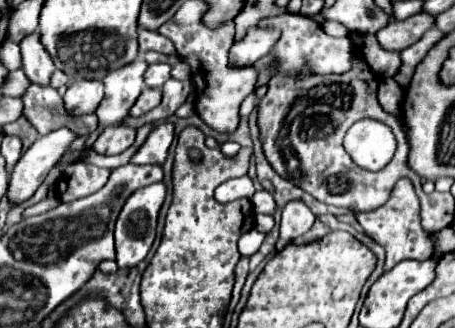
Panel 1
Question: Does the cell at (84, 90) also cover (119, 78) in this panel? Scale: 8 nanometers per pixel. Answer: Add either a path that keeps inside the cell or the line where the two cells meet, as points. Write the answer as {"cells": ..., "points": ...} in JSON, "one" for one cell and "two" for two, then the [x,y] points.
{"cells":"two","points":[[95,113],[95,110],[98,108],[100,101],[102,101],[105,95],[105,87],[102,79]]}

